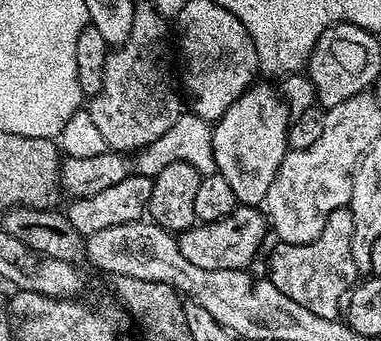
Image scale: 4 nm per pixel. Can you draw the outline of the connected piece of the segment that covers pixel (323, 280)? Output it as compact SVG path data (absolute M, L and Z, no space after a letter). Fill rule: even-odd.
M347 208L331 212L331 216L327 216L327 224L323 224L323 232L319 232L315 240L298 246L286 242L278 245L278 250L269 258L267 277L279 292L283 292L283 296L291 296L295 304L303 304L307 312L315 312L315 316L324 318L337 318L359 278L351 252L354 236L355 220L351 212Z

